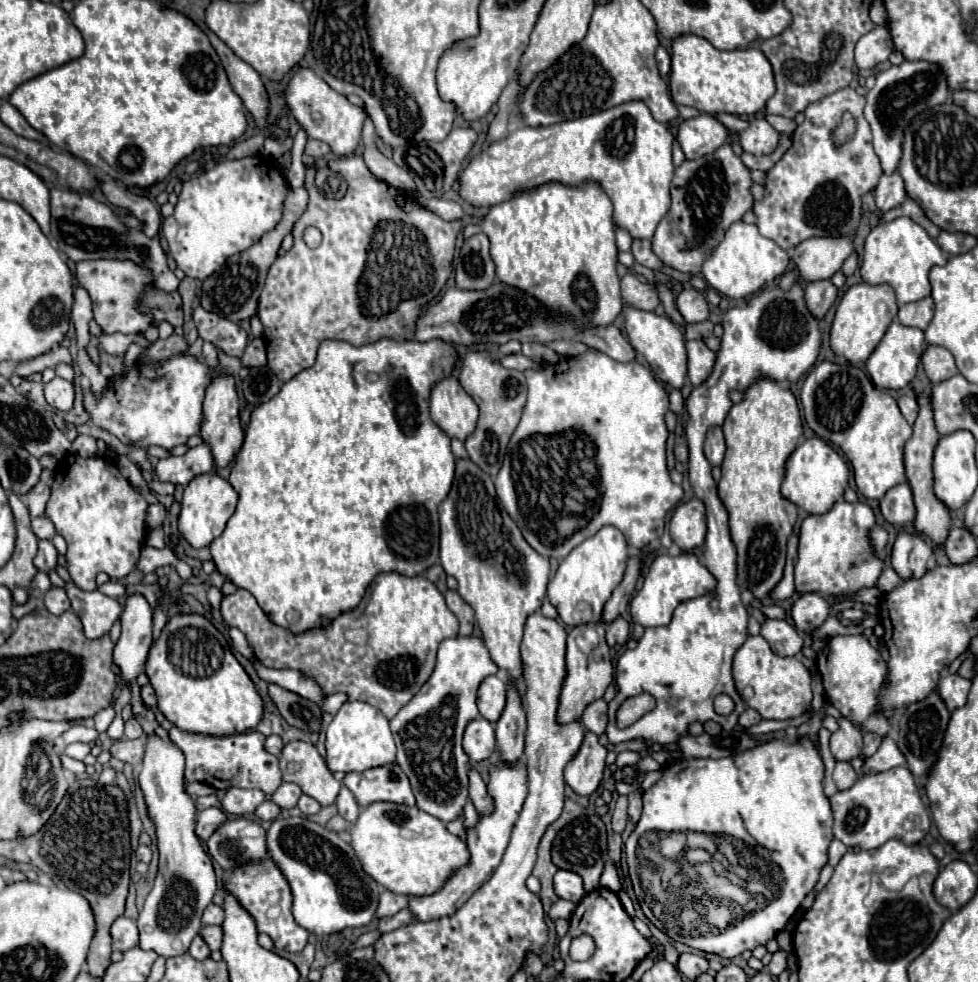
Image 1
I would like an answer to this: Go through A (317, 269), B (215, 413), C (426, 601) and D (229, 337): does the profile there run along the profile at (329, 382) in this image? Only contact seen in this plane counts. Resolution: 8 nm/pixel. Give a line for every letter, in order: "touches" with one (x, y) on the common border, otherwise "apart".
A: touches (351, 344)
B: touches (240, 446)
C: touches (286, 627)
D: apart

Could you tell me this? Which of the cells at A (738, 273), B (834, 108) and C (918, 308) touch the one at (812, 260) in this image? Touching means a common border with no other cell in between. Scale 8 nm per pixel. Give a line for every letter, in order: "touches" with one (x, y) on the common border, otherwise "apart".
A: touches (789, 258)
B: touches (820, 236)
C: apart

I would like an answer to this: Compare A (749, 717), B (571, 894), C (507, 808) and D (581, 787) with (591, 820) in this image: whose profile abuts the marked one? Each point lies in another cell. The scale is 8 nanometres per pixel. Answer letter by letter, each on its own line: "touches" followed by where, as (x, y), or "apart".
A: apart
B: touches (578, 875)
C: apart
D: apart

